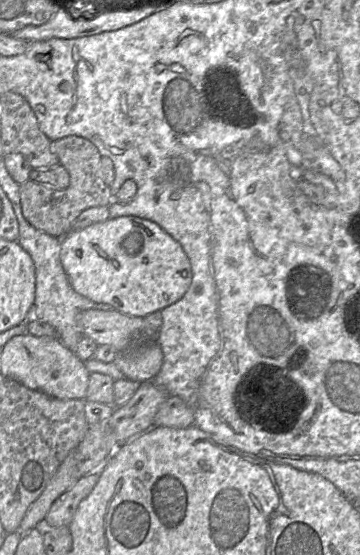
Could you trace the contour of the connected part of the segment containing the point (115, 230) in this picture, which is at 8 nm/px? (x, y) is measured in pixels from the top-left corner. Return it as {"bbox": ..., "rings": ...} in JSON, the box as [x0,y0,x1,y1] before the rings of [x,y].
{"bbox":[60,216,192,318],"rings":[[[137,216],[109,218],[81,230],[71,230],[61,239],[60,259],[78,294],[133,317],[144,318],[179,301],[192,281],[190,261],[182,246],[158,224]]]}

